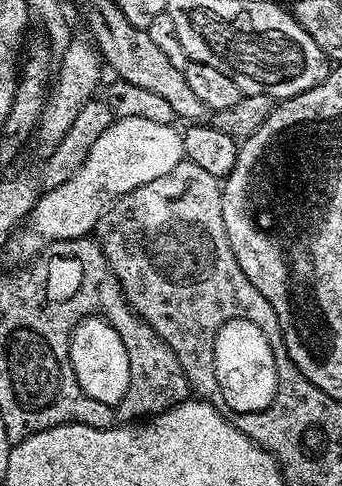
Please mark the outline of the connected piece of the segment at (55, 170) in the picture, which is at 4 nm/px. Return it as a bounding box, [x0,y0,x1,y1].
[37,80,176,191]

